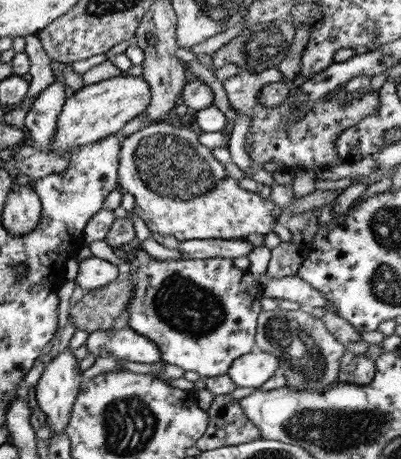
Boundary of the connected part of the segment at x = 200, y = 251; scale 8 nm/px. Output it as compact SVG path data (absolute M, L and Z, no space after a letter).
M191 239L182 241L176 248L186 259L206 259L210 257L227 257L228 259L248 256L255 249L248 239Z

